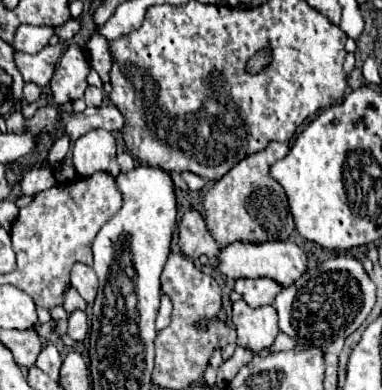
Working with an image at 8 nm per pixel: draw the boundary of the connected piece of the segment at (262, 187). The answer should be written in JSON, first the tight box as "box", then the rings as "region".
{"box":[202,141,294,247],"region":[[[272,141],[264,151],[248,155],[238,165],[234,165],[206,193],[202,203],[206,227],[220,247],[228,245],[230,241],[286,241],[290,237],[294,231],[294,221],[288,211],[286,193],[282,185],[268,175],[270,165],[286,157],[288,151],[288,143]]]}

